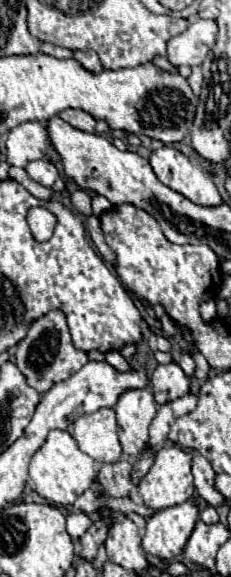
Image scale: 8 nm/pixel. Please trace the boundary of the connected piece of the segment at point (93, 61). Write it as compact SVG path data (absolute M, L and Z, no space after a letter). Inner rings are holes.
M77 50L77 52L75 52L75 60L77 60L85 70L89 70L89 72L93 72L93 74L99 74L99 72L103 70L103 66L101 66L101 62L99 62L99 56L97 56L93 50L87 50L87 52Z

